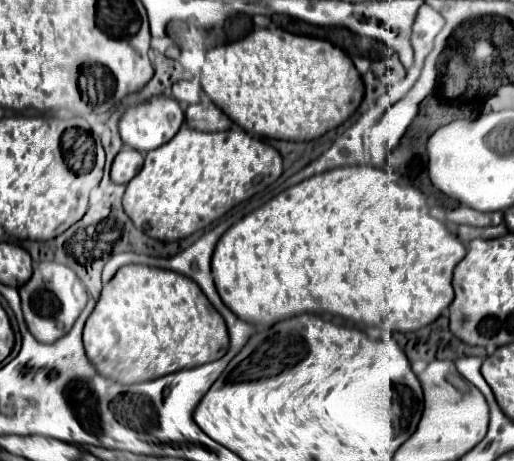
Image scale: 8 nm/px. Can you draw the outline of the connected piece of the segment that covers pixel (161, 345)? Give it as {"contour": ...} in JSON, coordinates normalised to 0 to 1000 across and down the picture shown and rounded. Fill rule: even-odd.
{"contour":[[[251,573],[232,581],[228,594],[200,620],[196,646],[165,698],[161,746],[173,785],[196,816],[216,824],[232,820],[232,833],[267,833],[426,781],[446,755],[446,729],[438,694],[375,607],[340,594],[337,586]]]}

